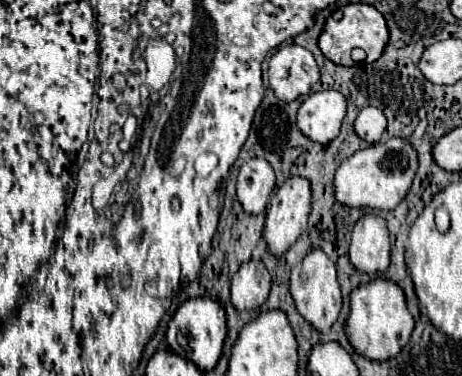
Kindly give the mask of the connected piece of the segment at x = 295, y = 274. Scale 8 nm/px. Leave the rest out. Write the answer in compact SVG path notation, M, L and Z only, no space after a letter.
M312 249L298 265L294 265L290 275L290 293L296 303L298 313L314 325L320 333L328 333L342 309L342 291L338 283L338 273L334 261L320 249Z

